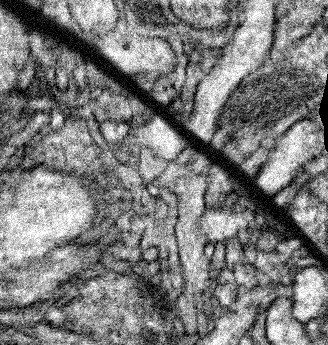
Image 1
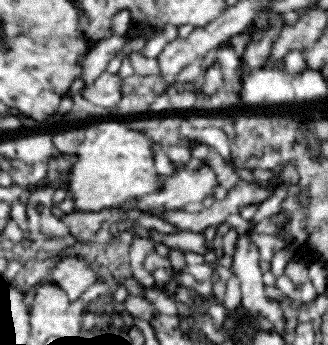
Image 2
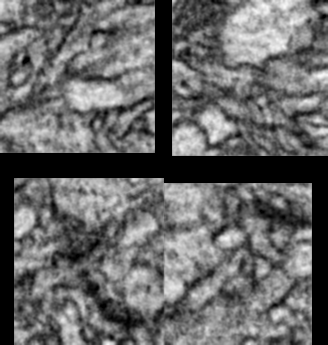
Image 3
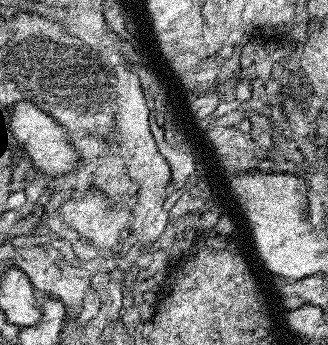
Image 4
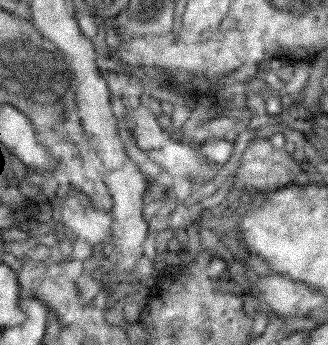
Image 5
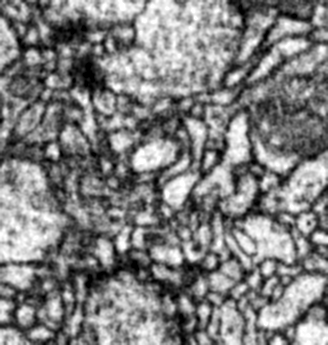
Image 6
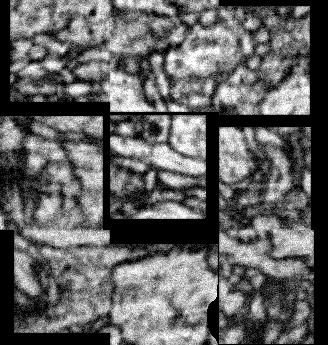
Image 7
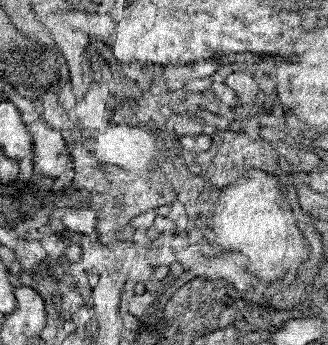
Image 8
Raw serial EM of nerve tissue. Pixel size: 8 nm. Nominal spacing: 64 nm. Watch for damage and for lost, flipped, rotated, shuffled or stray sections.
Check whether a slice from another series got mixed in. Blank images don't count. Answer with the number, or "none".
none

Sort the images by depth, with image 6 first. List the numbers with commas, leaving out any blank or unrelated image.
6, 4, 5, 1, 8, 7, 2, 3

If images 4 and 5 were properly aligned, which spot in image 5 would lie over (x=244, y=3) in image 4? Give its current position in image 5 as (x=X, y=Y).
(x=266, y=21)

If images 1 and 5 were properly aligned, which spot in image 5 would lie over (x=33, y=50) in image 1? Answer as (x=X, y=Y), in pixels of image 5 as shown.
(x=305, y=80)

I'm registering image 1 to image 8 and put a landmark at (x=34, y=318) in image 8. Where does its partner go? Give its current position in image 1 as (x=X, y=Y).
(x=278, y=328)

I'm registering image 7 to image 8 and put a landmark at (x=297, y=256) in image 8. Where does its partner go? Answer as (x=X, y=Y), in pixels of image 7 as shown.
(x=258, y=167)

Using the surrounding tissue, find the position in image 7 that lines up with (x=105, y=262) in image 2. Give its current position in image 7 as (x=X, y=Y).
(x=227, y=222)

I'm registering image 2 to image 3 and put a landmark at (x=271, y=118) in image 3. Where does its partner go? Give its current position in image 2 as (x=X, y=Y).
(x=142, y=255)

